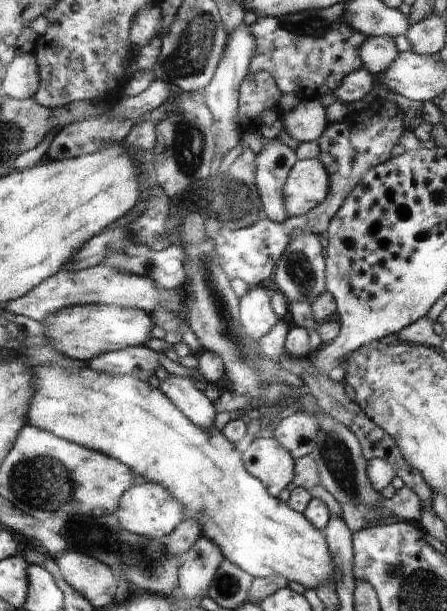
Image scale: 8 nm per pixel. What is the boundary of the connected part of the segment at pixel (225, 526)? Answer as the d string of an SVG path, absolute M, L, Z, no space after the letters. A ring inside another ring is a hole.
M38 366L38 380L44 384L40 384L40 396L36 396L36 404L31 404L30 414L32 414L32 424L44 428L44 430L50 430L50 432L56 432L58 436L64 436L76 444L84 444L86 448L96 448L100 452L108 452L114 460L120 460L122 464L127 464L128 468L135 472L135 475L142 477L145 482L150 484L160 484L164 486L172 493L172 496L176 497L176 500L184 506L184 519L194 520L200 524L200 538L204 537L206 540L211 540L220 547L220 552L225 559L230 560L232 564L236 564L238 568L244 570L252 577L264 577L272 578L274 580L283 579L285 583L293 581L298 582L306 589L316 589L318 584L326 584L328 580L334 581L334 564L332 564L332 553L330 545L327 543L327 537L324 532L320 532L315 525L311 523L304 516L304 513L296 512L290 505L284 501L273 497L270 490L266 488L266 485L259 479L259 477L252 476L246 469L246 463L243 460L242 453L236 448L236 444L228 440L226 436L216 428L210 428L206 430L200 428L198 424L194 424L188 420L186 416L178 408L175 403L163 393L159 387L153 387L147 380L140 380L136 376L114 376L104 373L96 372L90 367L84 366L84 368L64 368L64 366Z

